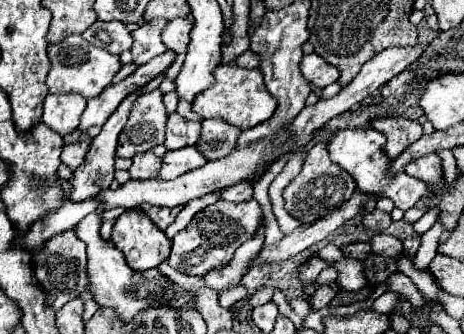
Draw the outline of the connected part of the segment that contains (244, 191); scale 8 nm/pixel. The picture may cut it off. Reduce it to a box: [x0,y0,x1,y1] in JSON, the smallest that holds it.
[221,184,253,202]

